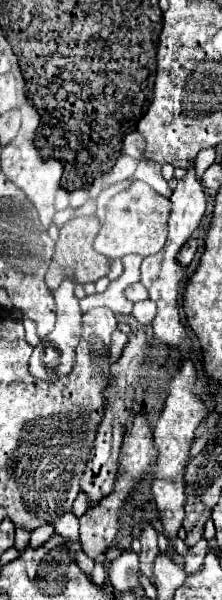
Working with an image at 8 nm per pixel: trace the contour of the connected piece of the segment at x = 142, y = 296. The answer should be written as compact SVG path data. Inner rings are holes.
M140 282L130 284L124 294L126 294L126 298L128 298L130 302L140 302L140 300L146 300L146 298L148 298L148 292L146 292L146 288L144 288Z

